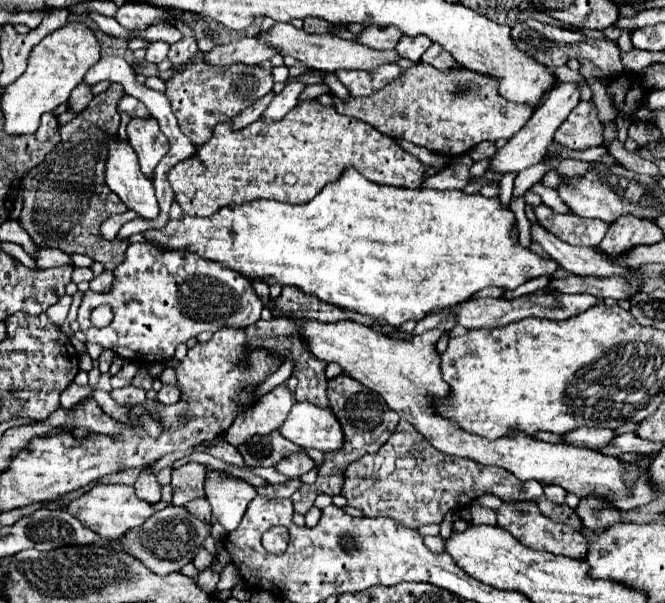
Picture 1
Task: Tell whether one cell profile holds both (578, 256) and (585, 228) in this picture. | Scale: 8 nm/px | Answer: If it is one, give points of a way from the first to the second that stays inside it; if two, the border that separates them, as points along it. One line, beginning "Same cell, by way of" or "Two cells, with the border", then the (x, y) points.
Two cells, with the border (537, 222), (545, 227), (549, 233), (556, 235), (561, 241), (569, 245), (594, 248)

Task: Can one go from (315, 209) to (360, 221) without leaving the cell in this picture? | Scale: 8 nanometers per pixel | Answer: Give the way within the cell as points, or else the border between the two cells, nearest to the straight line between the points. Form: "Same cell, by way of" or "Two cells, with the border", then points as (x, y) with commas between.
Same cell, by way of (341, 213)

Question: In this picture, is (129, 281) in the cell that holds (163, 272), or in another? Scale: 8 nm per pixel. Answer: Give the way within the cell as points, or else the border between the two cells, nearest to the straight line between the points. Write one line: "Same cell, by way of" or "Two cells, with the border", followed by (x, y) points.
Same cell, by way of (164, 274)

